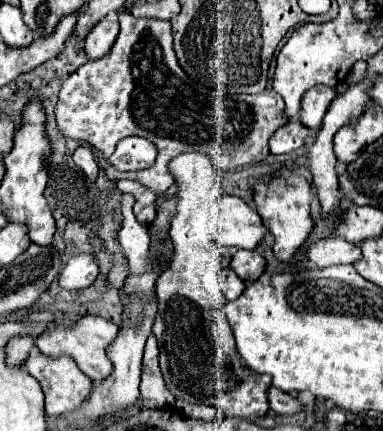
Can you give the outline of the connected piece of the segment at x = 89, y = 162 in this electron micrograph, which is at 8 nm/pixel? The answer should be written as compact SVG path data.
M80 145L76 151L74 151L74 163L94 181L96 175L98 175L98 165L94 161L94 153L90 147L84 147Z

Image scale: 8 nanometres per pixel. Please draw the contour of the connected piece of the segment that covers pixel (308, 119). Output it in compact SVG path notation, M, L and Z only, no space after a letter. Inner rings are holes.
M316 85L310 91L306 91L302 101L302 111L298 113L298 121L302 121L312 131L318 131L322 127L322 119L328 111L328 105L332 99L336 99L338 93L334 87L328 85Z

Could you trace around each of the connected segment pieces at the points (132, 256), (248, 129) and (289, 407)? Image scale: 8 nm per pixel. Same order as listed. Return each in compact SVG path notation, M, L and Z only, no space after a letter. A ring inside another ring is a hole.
M124 195L122 199L124 199L122 201L124 223L118 233L120 245L124 247L124 253L130 261L130 273L144 273L150 267L148 265L148 245L150 245L148 229L144 225L140 225L132 213L134 199L130 195Z
M130 11L118 13L120 17L120 33L108 55L84 63L76 69L62 85L60 99L56 105L56 121L58 129L76 141L84 141L94 149L100 149L108 159L114 146L128 135L142 135L158 147L156 163L150 169L136 172L116 171L114 167L106 169L106 175L118 179L134 179L142 185L150 187L154 193L164 193L172 185L172 175L168 173L168 161L184 151L226 151L226 167L238 167L254 161L262 161L270 155L268 141L278 127L282 127L288 117L284 115L284 101L274 91L264 91L258 95L230 95L224 91L208 89L196 85L178 65L178 59L172 49L172 27L170 21L156 21L148 17L134 17Z
M272 385L268 387L268 403L270 403L270 409L274 409L276 413L282 413L282 415L292 415L292 413L300 411L300 407L302 407L292 395L288 395Z

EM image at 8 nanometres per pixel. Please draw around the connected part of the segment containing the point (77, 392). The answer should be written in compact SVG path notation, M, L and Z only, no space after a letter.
M34 347L28 355L28 361L24 361L24 369L42 385L42 391L44 391L44 397L46 397L46 403L44 403L46 415L70 413L90 395L92 381L78 369L74 359L68 359L68 355L62 355L60 359L50 359L48 355L40 353Z

